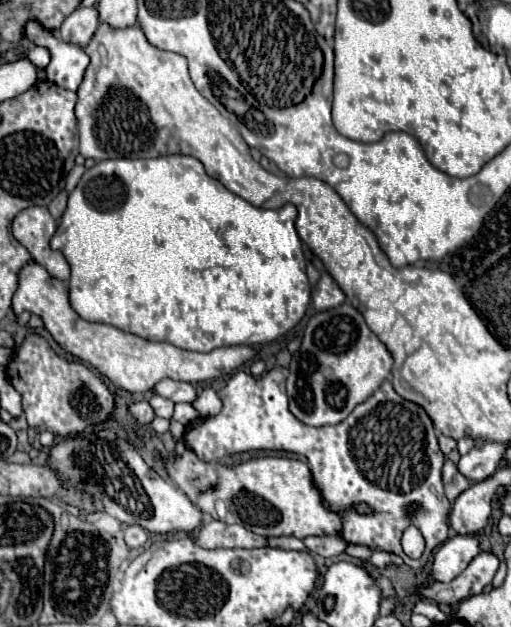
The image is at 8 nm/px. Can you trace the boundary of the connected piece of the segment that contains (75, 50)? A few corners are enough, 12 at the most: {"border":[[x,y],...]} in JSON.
{"border":[[35,21],[25,37],[49,49],[47,79],[77,91],[89,67],[89,55],[61,41]]}

